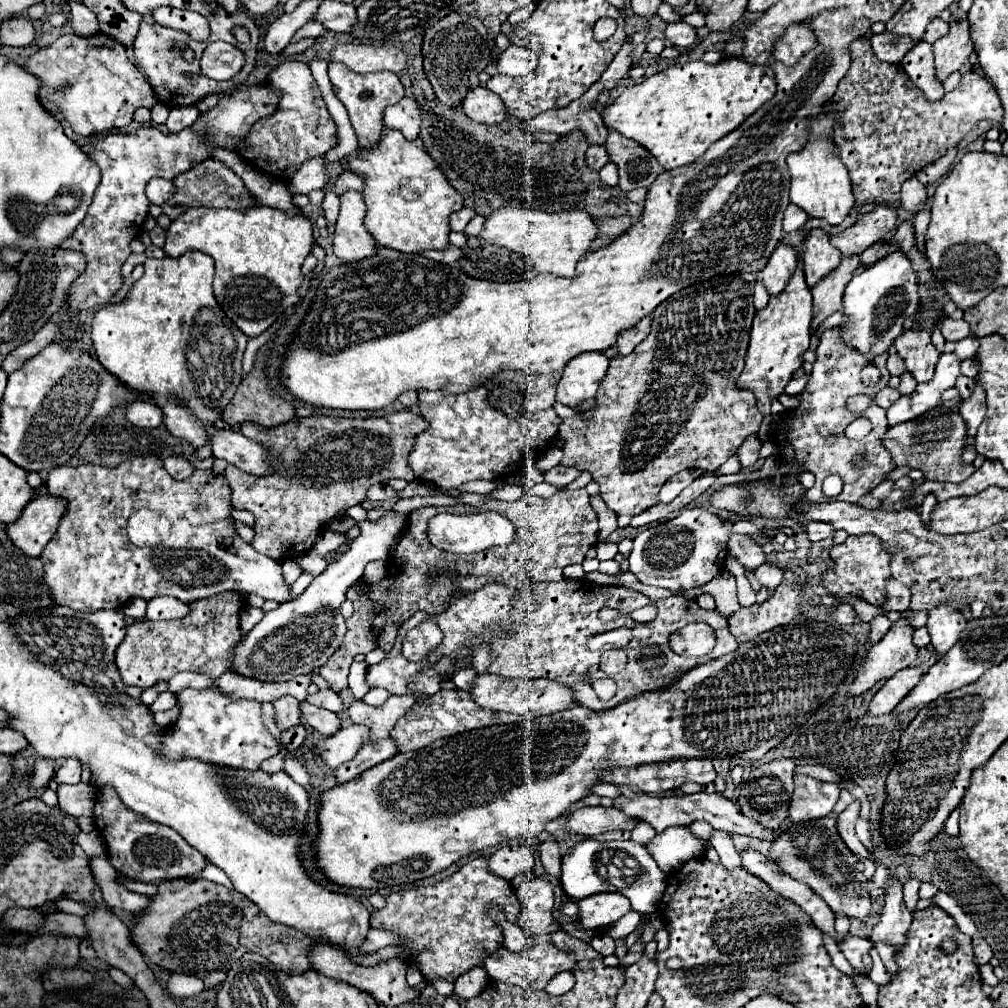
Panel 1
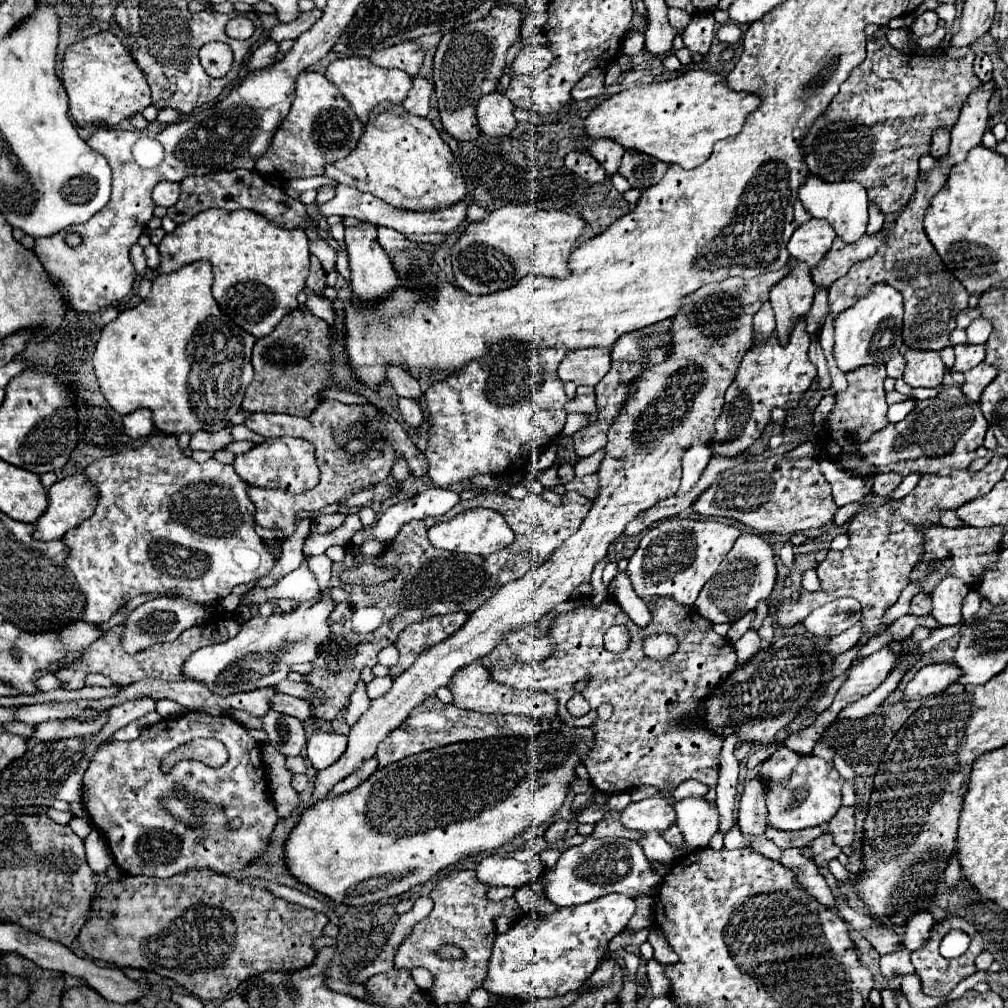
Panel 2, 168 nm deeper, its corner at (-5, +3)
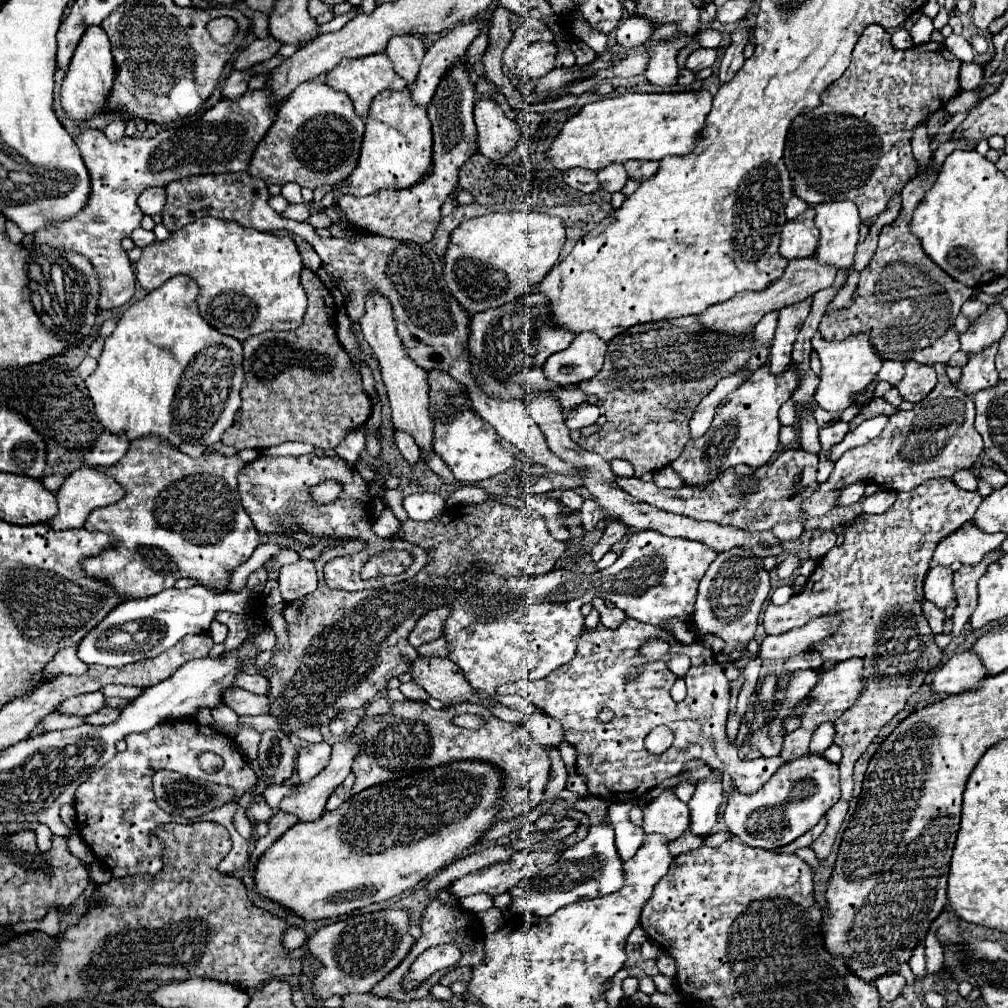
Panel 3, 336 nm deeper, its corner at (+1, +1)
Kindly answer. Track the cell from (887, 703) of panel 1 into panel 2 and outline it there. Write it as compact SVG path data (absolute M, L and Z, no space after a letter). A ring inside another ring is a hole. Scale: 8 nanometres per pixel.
M952 662L928 664L916 672L916 676L904 686L902 694L906 700L922 700L926 696L944 692L958 676L960 676L960 670Z

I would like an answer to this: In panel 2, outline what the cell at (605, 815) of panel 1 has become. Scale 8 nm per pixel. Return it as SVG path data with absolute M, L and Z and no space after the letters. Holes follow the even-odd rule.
M658 794L640 802L632 802L620 812L622 826L640 832L652 832L652 830L662 832L668 826L672 826L674 820L676 814L672 802L668 802Z

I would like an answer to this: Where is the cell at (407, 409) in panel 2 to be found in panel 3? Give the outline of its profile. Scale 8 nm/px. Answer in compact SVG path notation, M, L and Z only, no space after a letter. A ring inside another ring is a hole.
M396 432L394 442L396 442L400 454L404 456L404 460L406 460L410 466L414 466L414 464L420 460L420 452L418 452L418 446L416 446L416 442L414 442L412 436L408 436L406 432Z

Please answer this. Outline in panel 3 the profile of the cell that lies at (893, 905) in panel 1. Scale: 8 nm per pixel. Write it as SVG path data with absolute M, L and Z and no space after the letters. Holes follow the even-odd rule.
M890 974L890 976L878 978L874 982L874 986L876 986L876 990L878 990L878 994L880 994L882 1000L894 1002L902 994L902 990L906 986L906 978L900 976L900 974Z

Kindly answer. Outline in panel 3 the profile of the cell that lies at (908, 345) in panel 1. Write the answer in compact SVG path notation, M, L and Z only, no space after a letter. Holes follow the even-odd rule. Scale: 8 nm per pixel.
M908 362L906 364L906 376L902 382L896 384L900 396L912 404L920 402L922 398L926 398L926 394L930 390L934 390L936 386L936 372L932 366L922 366L922 364L914 364Z

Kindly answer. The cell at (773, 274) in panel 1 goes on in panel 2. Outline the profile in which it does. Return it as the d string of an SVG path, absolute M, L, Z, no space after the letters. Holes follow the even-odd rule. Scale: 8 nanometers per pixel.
M790 260L790 274L786 274L770 290L770 302L776 314L776 334L780 342L788 338L788 330L792 328L792 318L808 314L814 292L816 284L812 282L808 264L800 260Z

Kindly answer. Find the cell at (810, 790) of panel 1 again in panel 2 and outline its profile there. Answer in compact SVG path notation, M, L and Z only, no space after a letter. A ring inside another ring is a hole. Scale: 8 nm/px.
M816 756L800 758L790 780L772 784L768 792L768 824L780 830L800 830L826 824L840 808L840 788L844 780L836 772L832 762L824 762Z

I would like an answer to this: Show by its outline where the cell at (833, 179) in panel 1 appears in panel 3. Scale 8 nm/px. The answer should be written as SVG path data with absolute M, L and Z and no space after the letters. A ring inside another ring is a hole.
M850 200L828 202L814 206L814 224L820 230L818 250L812 254L820 264L838 270L852 270L858 244L860 216L856 204Z

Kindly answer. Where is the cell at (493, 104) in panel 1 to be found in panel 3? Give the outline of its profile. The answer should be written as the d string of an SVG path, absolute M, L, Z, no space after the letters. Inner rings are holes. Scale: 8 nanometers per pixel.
M478 100L474 106L474 122L478 130L478 152L498 162L514 146L520 136L516 122L508 120L494 100Z

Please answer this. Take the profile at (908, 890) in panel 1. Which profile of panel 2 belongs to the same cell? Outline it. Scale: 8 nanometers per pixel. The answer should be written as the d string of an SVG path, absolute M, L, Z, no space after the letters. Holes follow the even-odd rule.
M922 910L922 912L916 912L908 918L906 922L906 932L904 932L904 940L906 940L906 948L912 952L916 948L920 948L924 944L924 940L928 938L928 932L930 928L934 926L934 918L928 910Z

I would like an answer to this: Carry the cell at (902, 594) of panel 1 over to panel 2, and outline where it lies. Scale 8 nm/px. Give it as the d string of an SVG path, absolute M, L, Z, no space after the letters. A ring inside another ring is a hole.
M918 592L912 602L910 602L910 614L914 616L924 616L924 614L930 614L932 610L932 602L930 602L930 596L926 596L924 592Z

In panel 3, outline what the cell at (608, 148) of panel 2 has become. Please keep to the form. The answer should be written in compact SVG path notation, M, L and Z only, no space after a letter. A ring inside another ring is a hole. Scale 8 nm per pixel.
M610 164L598 172L598 180L606 192L614 194L624 188L628 176L626 176L626 170L622 164Z

